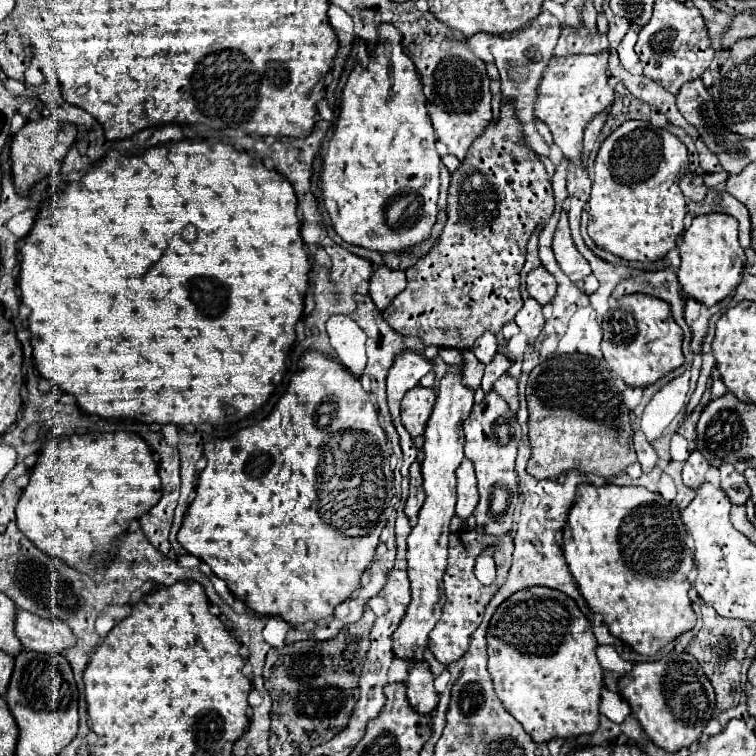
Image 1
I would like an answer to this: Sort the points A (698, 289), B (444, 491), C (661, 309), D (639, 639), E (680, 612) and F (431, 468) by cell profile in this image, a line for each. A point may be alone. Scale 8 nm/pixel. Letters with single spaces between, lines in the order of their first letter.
A
B F
C
D E

